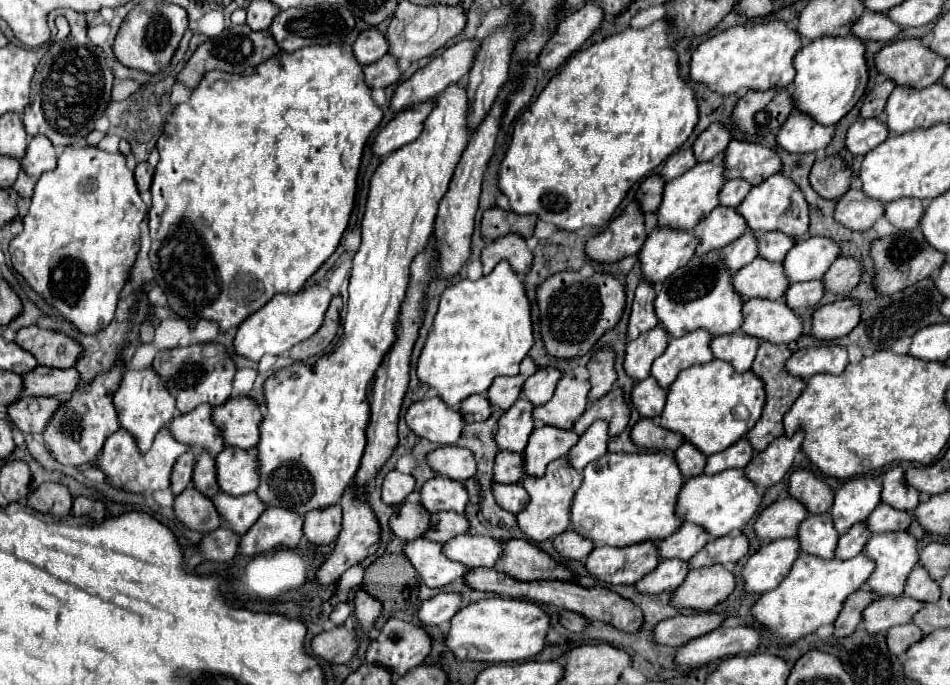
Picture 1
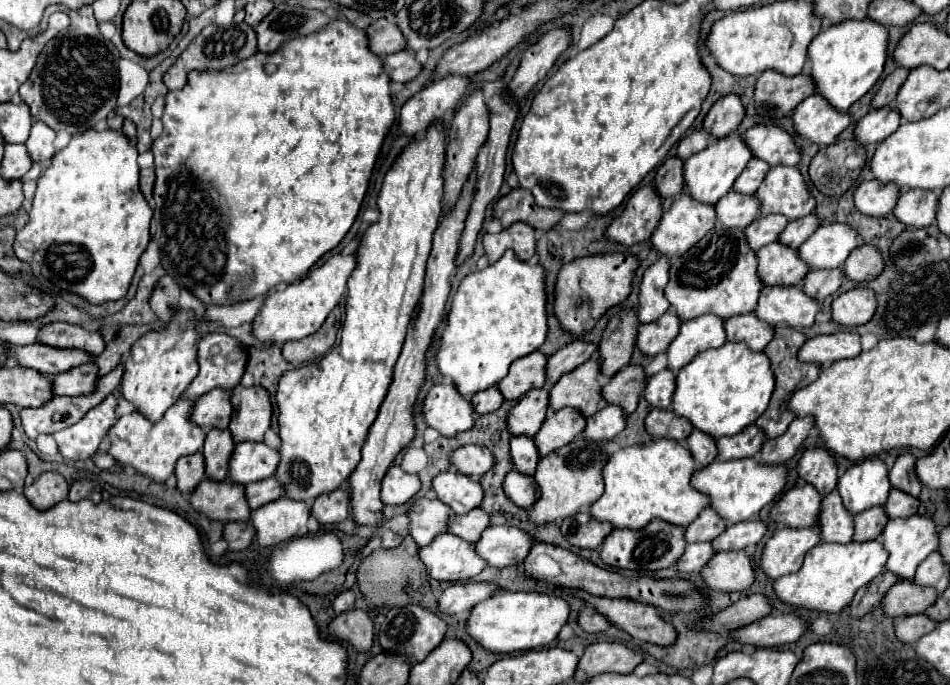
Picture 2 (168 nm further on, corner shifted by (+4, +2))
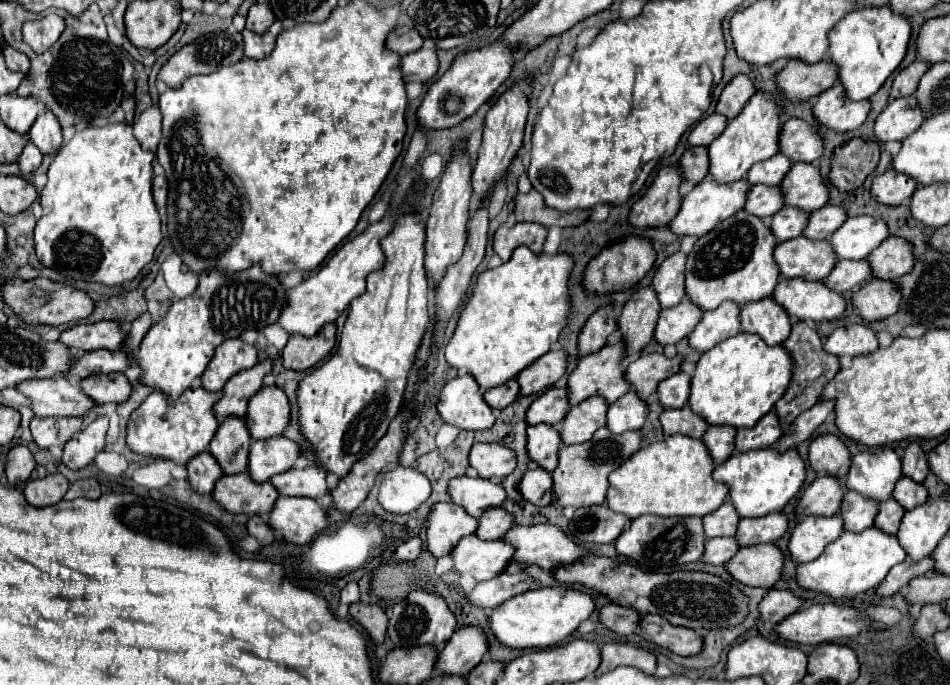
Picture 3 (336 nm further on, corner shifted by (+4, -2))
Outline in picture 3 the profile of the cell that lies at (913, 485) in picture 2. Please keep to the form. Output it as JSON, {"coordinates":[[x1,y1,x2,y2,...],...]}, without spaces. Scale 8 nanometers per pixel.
{"coordinates":[[909,443,909,447,905,449,903,455,903,475,907,475,909,479,915,479,915,483,923,483,927,473,929,473,929,465,927,465,927,457,923,453,923,449,919,447,919,443]]}

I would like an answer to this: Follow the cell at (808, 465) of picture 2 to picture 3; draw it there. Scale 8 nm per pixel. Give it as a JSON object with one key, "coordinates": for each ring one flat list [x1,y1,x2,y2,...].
{"coordinates":[[821,435,809,445,809,465,819,475,845,477,851,465,851,457,843,441,835,435]]}

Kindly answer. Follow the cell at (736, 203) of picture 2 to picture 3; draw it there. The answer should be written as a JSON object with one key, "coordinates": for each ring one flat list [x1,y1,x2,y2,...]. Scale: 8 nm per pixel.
{"coordinates":[[755,185,749,189,743,211,767,221,771,219,779,209,783,207,783,195,779,187,767,187,767,185]]}

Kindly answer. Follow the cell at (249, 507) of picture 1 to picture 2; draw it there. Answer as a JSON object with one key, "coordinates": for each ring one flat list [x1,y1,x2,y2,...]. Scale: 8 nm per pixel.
{"coordinates":[[273,477,249,483,245,489,247,489,247,499,249,499,251,509,259,509,261,505,265,505,269,501,275,501,275,499,285,495,283,485,279,485,279,481,273,479]]}

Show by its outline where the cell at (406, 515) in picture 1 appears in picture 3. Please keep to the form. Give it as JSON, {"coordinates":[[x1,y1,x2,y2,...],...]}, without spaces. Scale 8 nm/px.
{"coordinates":[[435,503,427,517,427,549,435,557,449,555,457,541,475,533,477,519,455,503]]}

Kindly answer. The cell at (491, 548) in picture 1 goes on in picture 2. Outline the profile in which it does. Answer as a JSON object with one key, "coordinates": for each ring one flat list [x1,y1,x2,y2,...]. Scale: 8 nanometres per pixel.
{"coordinates":[[497,525,487,527,487,531,483,531,481,539,477,541,477,551,487,559,491,567,501,569,523,563,533,545,535,539,531,539,529,533,519,531,517,527]]}

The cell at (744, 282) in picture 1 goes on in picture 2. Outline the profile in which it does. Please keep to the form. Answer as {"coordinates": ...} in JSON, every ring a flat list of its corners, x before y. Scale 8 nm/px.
{"coordinates":[[769,243,757,251,759,275,765,285,801,285,811,267,799,257,797,249,783,243]]}

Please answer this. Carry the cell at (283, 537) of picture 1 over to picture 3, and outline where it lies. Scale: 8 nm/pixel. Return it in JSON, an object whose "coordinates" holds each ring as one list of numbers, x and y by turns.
{"coordinates":[[279,497,267,525,287,543,311,543,327,527,327,511,309,497]]}

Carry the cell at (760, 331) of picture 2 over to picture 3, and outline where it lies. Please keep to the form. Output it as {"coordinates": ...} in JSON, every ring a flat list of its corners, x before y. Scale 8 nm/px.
{"coordinates":[[771,297,761,303,747,303,741,309,739,319,743,333,755,333,767,345,781,345,791,331,787,313]]}

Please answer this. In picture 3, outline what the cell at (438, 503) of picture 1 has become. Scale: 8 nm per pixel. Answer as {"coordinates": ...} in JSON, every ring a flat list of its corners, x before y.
{"coordinates":[[455,477,449,483,451,501,461,505,471,517,481,517,485,509,499,507,505,501,501,485,481,477]]}

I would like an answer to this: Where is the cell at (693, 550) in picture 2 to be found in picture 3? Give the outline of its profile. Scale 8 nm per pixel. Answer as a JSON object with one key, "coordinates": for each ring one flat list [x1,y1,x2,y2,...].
{"coordinates":[[715,537,715,539,707,539,705,541,705,553,703,553,701,561,703,563,709,563,709,565,723,565,737,551,739,551,739,545,737,545,735,537]]}

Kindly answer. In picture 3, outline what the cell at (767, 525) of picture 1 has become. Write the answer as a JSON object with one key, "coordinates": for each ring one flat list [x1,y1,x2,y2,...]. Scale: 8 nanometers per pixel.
{"coordinates":[[821,475,817,477,799,497,795,505,797,517,819,515,819,517,833,517,839,511,839,503,845,491,841,491,841,481,837,477]]}

